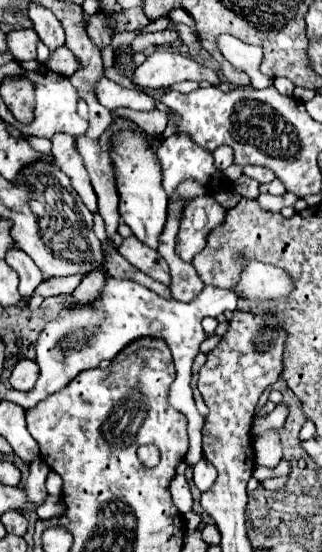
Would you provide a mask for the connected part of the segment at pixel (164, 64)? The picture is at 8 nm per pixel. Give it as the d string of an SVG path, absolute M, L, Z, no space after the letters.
M166 50L150 54L146 62L134 70L134 84L144 88L162 88L184 80L210 82L212 86L220 84L220 78L214 70L198 64L188 56Z

